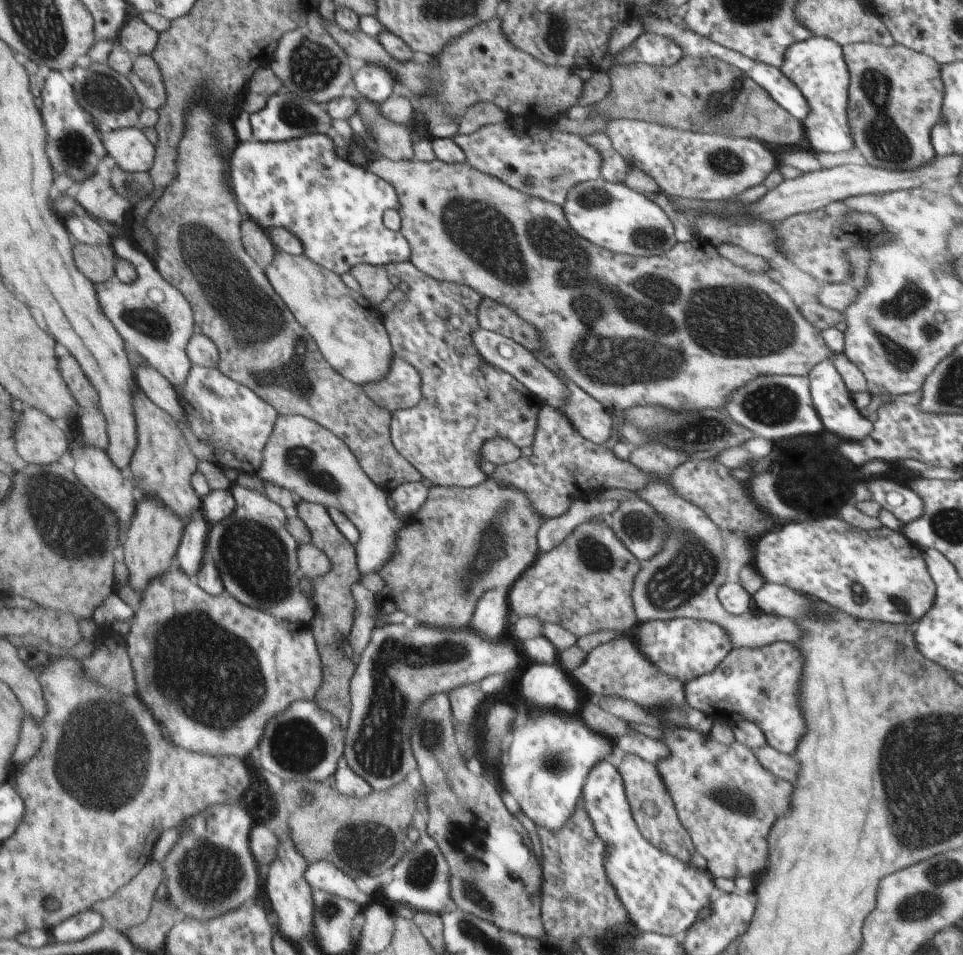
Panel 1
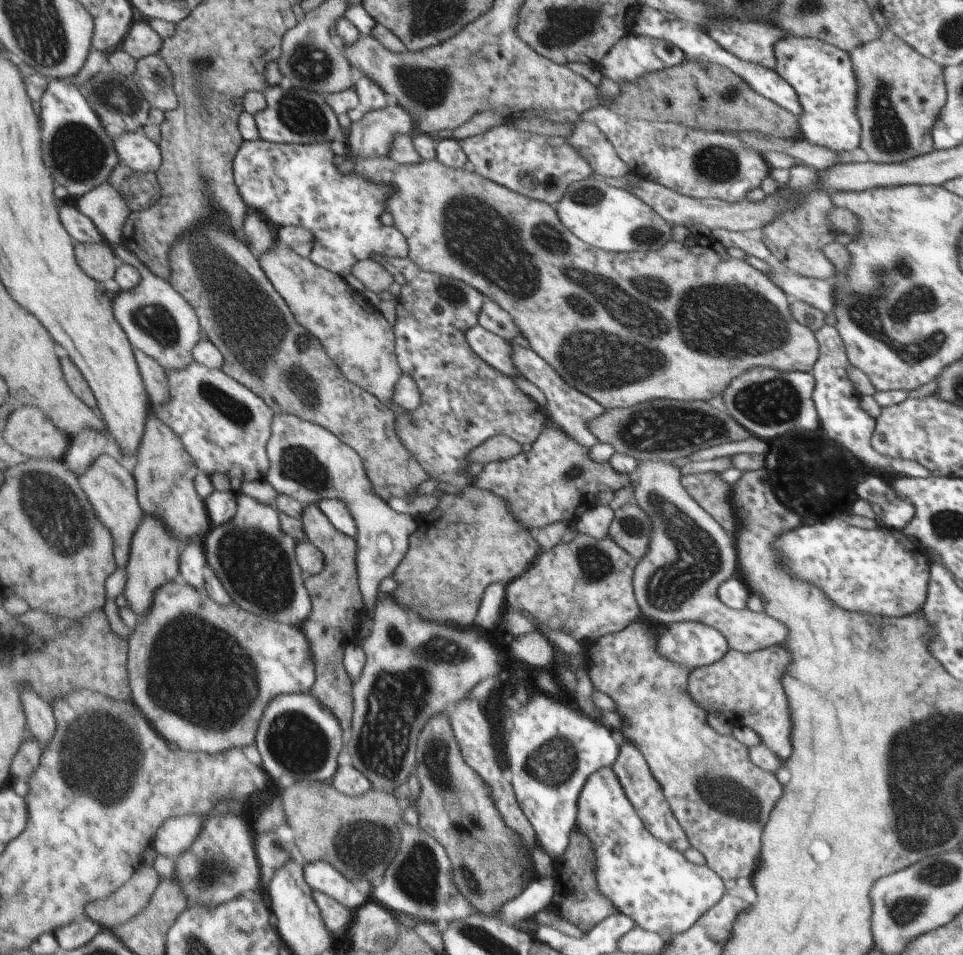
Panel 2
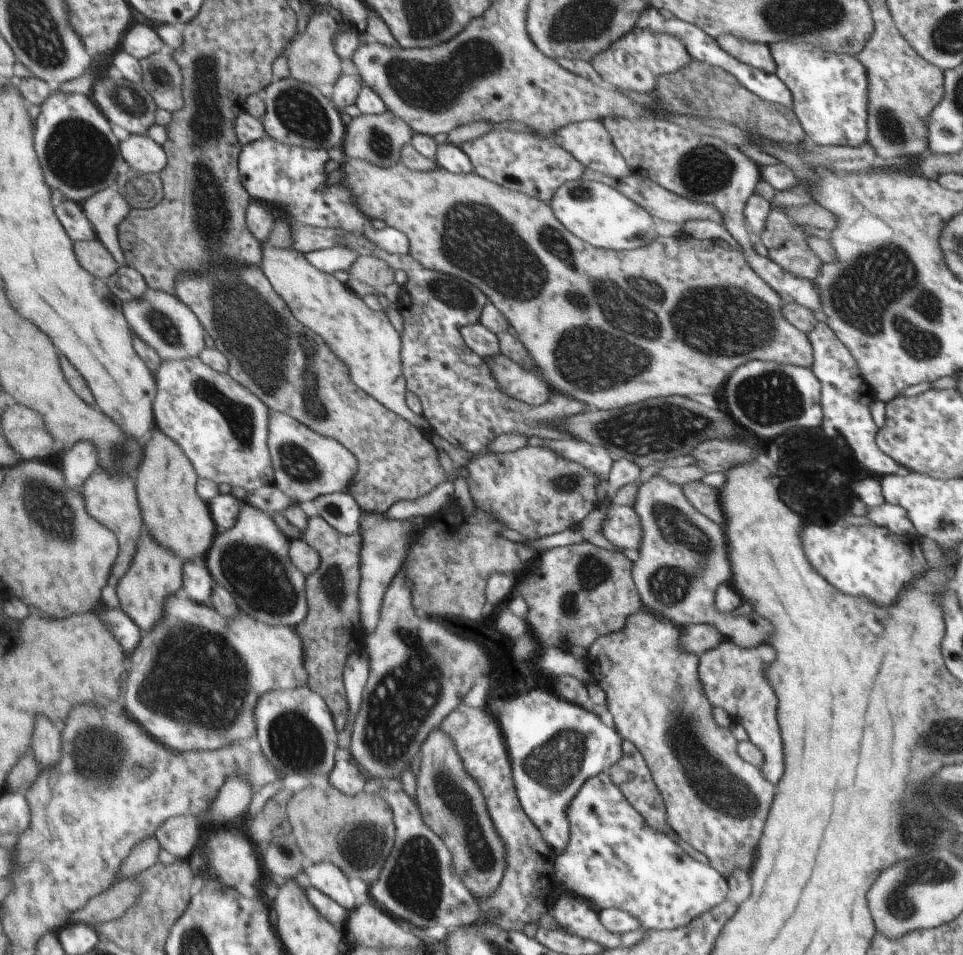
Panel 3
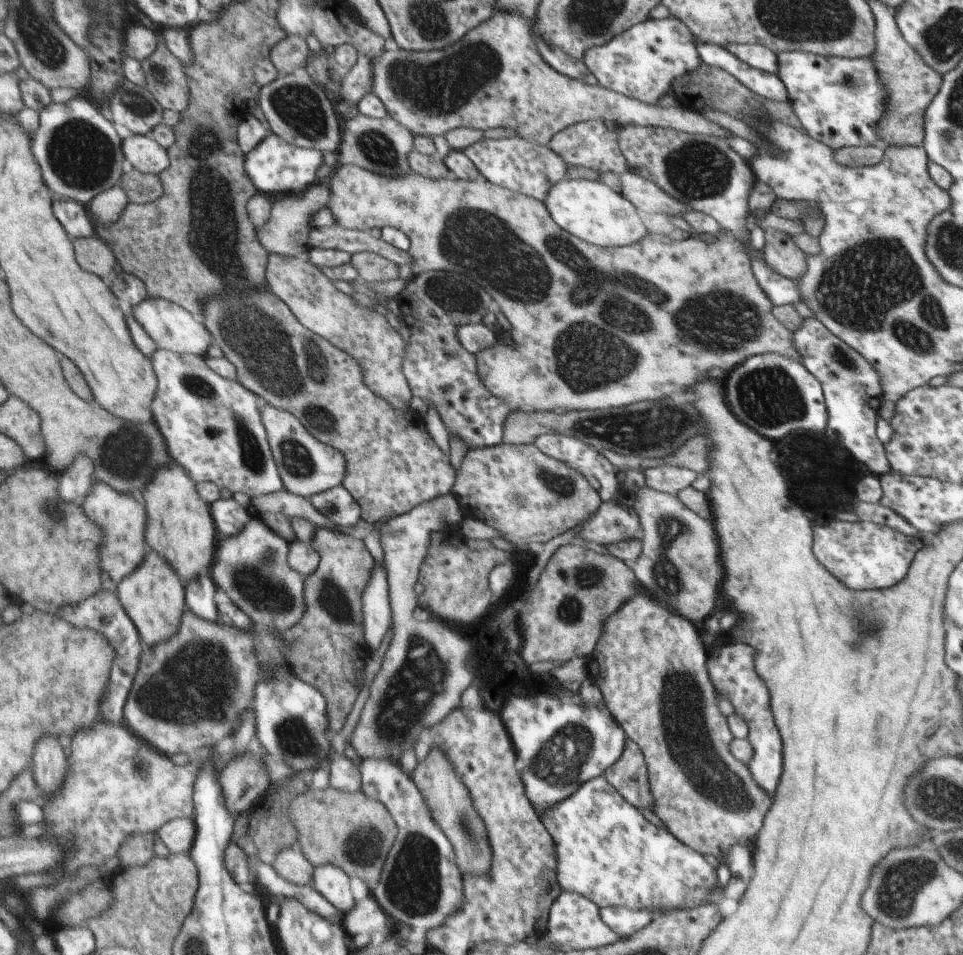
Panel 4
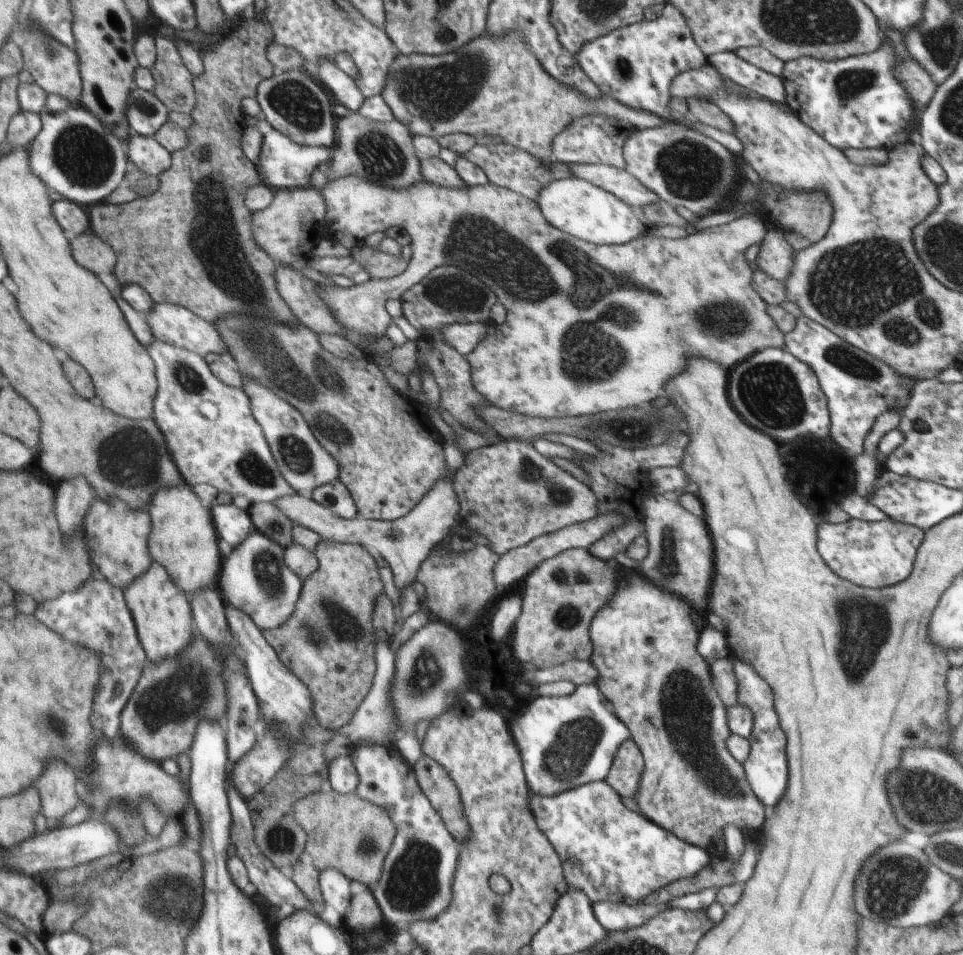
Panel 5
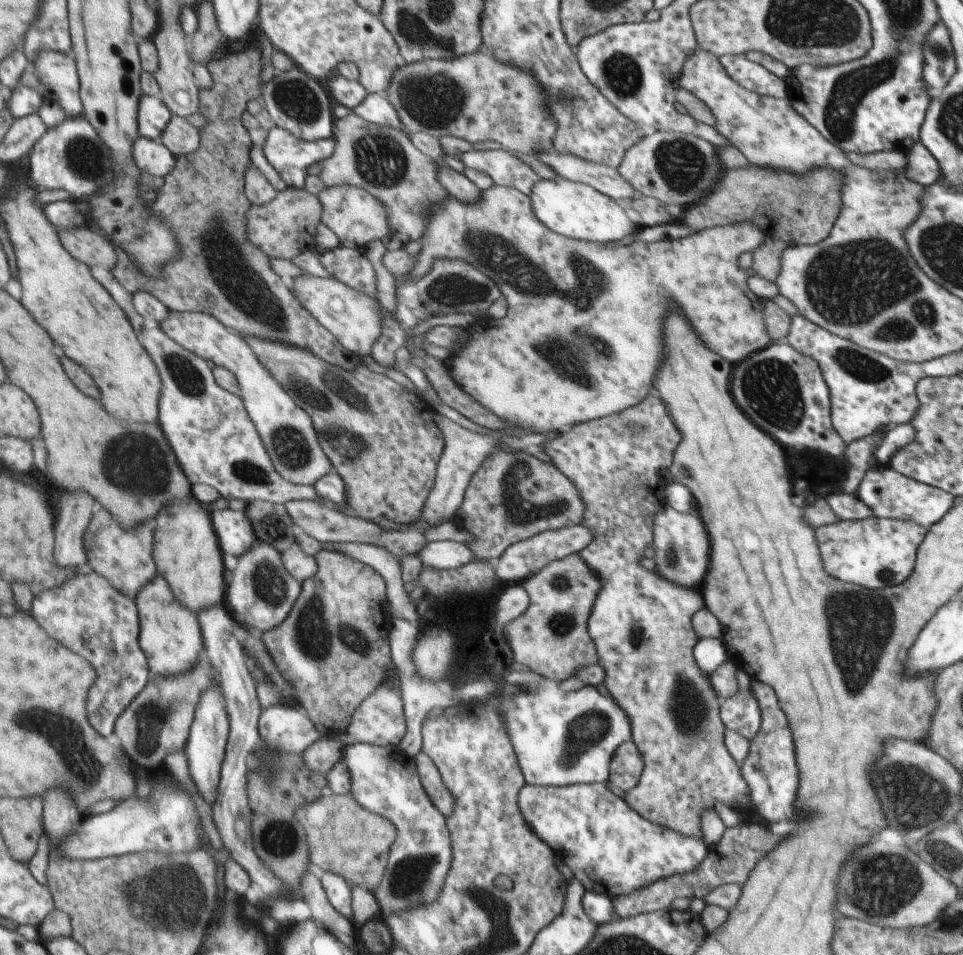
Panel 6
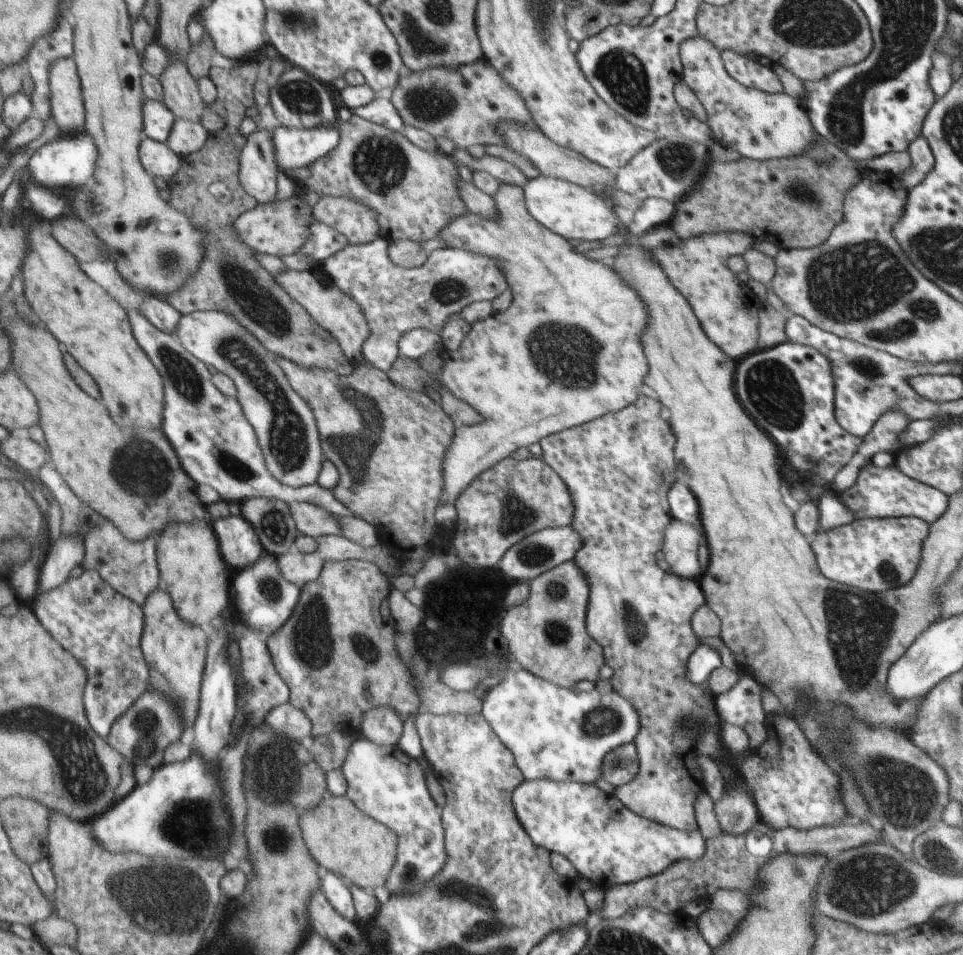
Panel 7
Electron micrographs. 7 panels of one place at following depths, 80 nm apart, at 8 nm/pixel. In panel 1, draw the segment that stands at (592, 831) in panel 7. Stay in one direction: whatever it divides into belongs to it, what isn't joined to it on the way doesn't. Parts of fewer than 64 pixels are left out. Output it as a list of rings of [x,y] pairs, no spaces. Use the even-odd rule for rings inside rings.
[[[601,759],[591,768],[582,794],[584,809],[606,844],[606,877],[624,904],[630,924],[643,933],[683,936],[697,920],[700,908],[709,905],[718,894],[709,872],[661,852],[641,836],[631,816],[621,776],[609,760]]]

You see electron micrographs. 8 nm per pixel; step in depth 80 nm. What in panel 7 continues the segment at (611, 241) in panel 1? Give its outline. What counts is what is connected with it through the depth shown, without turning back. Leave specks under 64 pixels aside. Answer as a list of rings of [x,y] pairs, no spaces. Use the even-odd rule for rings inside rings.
[[[542,175],[528,179],[521,188],[529,216],[532,216],[537,224],[561,236],[565,241],[605,240],[617,230],[616,212],[613,212],[609,203],[591,189]]]

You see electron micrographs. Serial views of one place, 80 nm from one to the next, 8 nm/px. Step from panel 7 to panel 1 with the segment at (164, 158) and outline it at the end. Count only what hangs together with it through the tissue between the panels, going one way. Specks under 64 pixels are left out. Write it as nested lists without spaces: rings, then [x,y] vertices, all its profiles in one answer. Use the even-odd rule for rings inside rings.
[[[139,125],[104,128],[102,141],[109,156],[125,172],[149,172],[156,161],[157,148]]]

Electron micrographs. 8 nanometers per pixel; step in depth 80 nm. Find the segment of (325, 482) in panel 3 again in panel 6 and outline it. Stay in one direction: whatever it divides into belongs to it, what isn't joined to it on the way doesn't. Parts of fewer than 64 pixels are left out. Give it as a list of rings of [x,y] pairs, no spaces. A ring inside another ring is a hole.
[[[171,311],[169,320],[165,320],[159,328],[190,352],[196,353],[205,361],[210,360],[215,366],[227,368],[237,376],[242,391],[241,398],[281,477],[295,485],[314,486],[335,470],[321,447],[320,436],[309,412],[289,396],[289,392],[271,374],[271,368],[261,362],[256,349],[245,340],[244,335],[215,316],[196,311]]]

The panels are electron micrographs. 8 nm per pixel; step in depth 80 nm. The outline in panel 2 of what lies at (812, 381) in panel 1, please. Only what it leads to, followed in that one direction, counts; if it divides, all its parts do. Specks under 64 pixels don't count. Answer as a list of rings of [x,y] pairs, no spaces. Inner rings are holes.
[[[823,325],[815,332],[816,340],[819,342],[819,358],[815,366],[811,367],[810,373],[814,378],[815,388],[812,401],[819,416],[820,428],[823,432],[841,446],[844,446],[857,459],[868,468],[879,470],[883,474],[897,474],[906,477],[931,477],[932,472],[922,467],[919,462],[903,459],[892,459],[881,456],[871,446],[872,432],[875,430],[875,419],[859,407],[859,393],[848,379],[847,372],[850,366],[847,349],[840,333],[833,326]]]

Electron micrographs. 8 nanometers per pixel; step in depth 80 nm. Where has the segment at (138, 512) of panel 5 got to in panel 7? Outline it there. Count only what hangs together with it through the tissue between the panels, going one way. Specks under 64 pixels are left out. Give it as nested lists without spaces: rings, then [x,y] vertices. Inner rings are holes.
[[[96,517],[96,520],[98,523],[93,528],[86,528],[84,537],[86,556],[83,568],[99,572],[117,592],[121,592],[141,606],[147,606],[149,594],[163,587],[159,554],[157,554],[158,534],[145,538],[143,542],[133,542],[133,540],[128,540],[111,520],[99,517]]]

